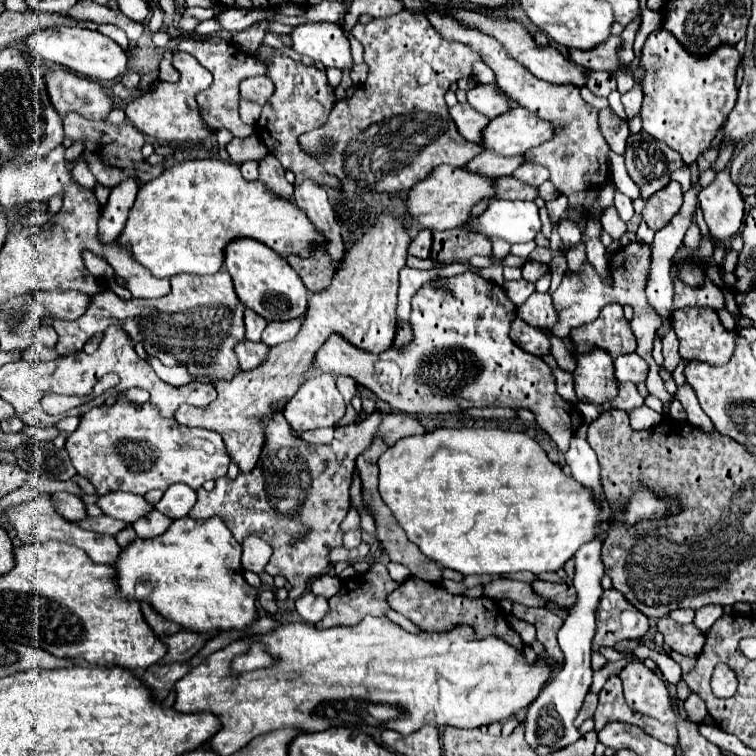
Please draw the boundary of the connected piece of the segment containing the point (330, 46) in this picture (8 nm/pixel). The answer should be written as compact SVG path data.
M305 23L291 33L293 49L309 55L325 67L337 67L341 71L353 69L353 57L349 41L337 23Z

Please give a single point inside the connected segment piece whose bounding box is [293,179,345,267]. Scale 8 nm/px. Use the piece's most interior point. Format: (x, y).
(310, 196)

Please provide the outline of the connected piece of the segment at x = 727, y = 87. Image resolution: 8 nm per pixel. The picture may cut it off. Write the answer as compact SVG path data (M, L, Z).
M657 29L645 41L641 67L647 69L643 79L643 131L669 143L687 165L711 143L719 125L727 119L733 103L737 101L735 71L741 55L735 47L717 47L709 59L693 59L689 51L669 35L665 29Z

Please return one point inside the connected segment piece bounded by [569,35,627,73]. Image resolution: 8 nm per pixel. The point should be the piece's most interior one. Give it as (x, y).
(605, 58)

